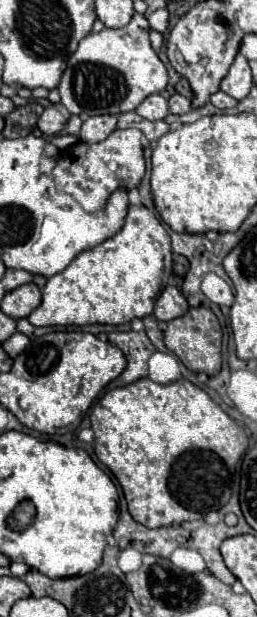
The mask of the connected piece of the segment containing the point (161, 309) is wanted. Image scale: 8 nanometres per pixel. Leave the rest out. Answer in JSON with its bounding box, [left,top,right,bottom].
[153,287,189,321]

